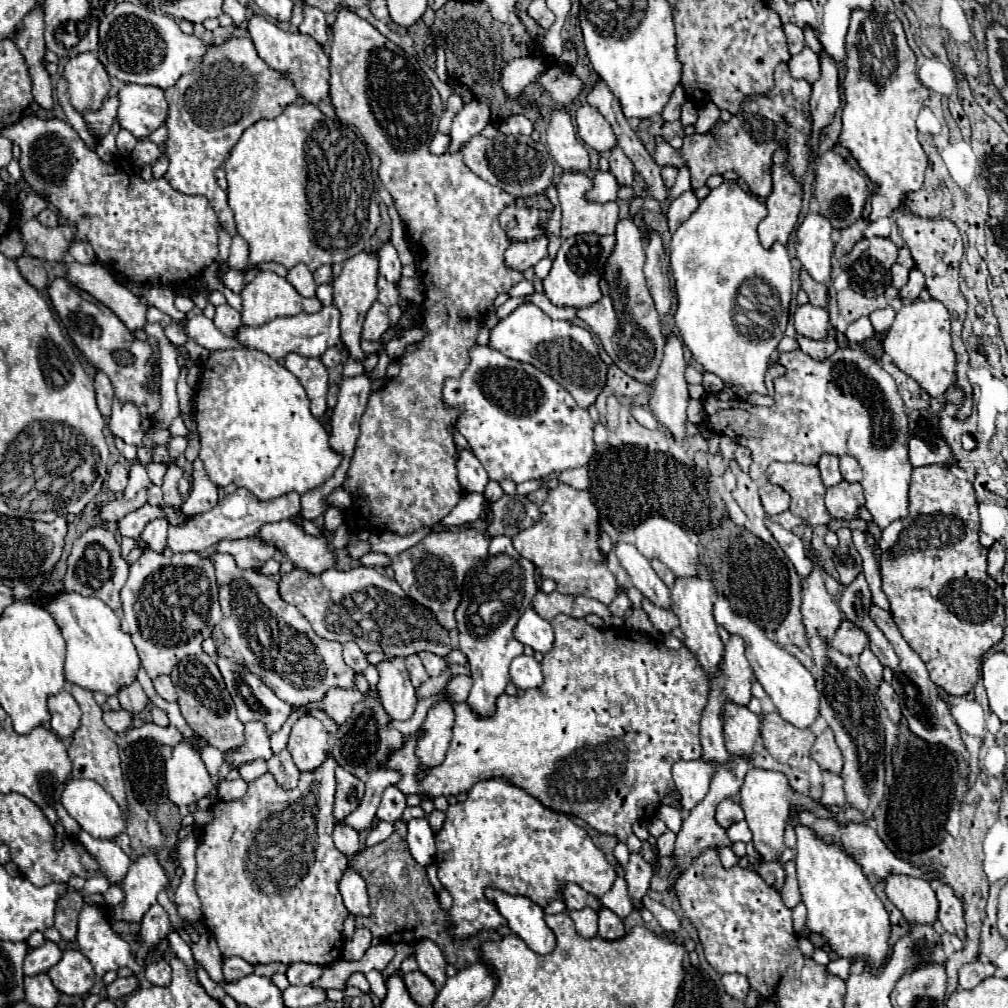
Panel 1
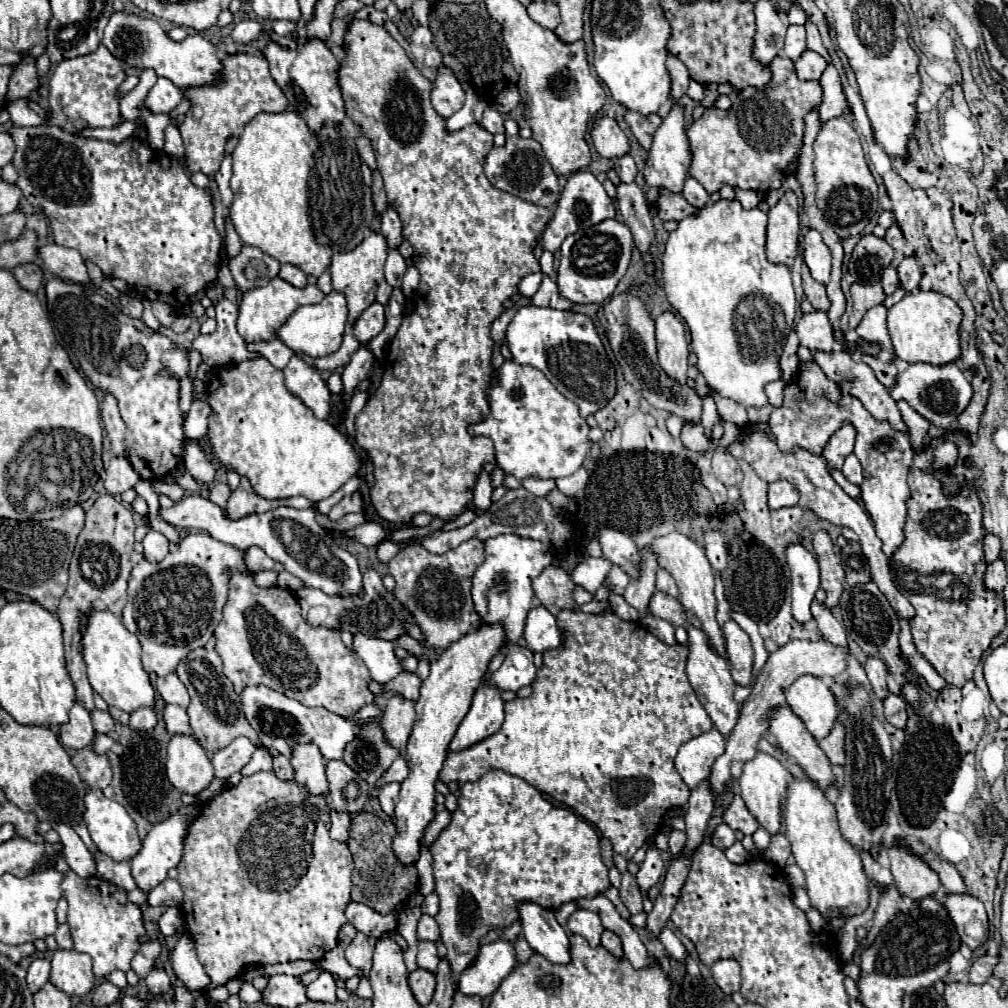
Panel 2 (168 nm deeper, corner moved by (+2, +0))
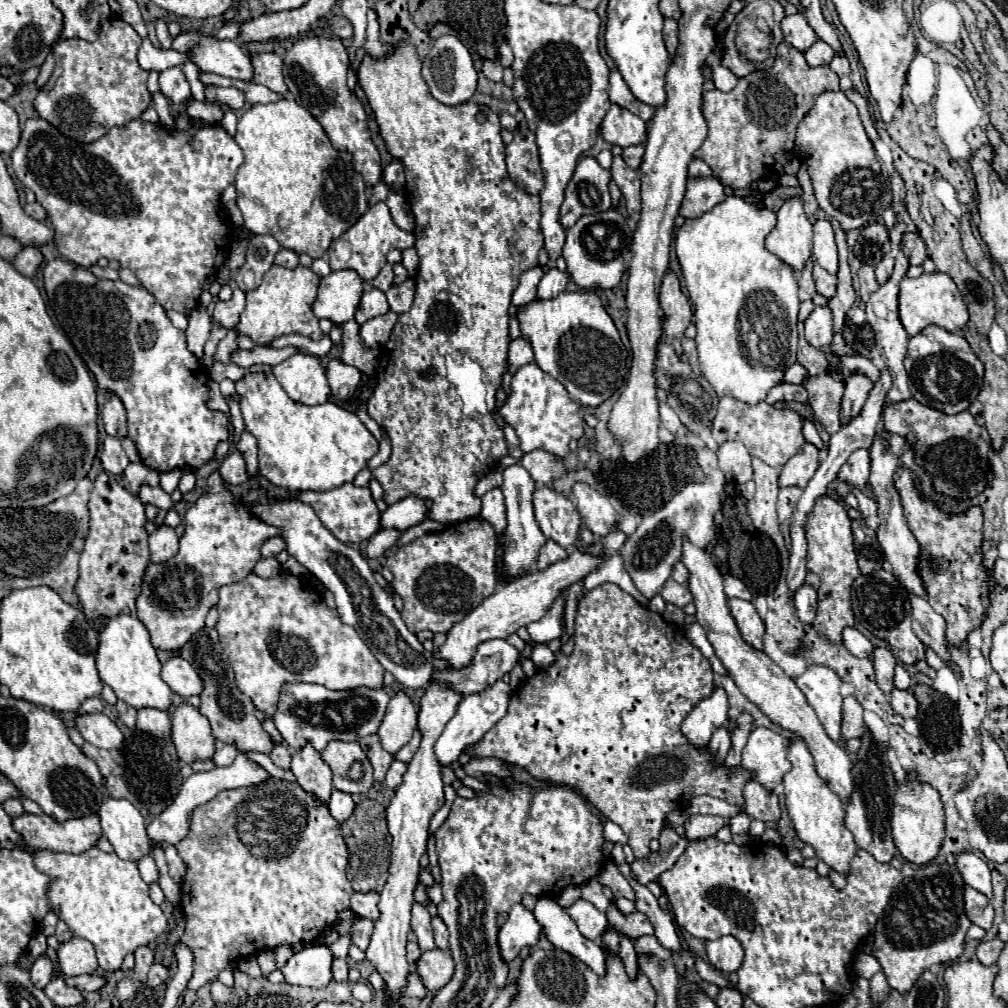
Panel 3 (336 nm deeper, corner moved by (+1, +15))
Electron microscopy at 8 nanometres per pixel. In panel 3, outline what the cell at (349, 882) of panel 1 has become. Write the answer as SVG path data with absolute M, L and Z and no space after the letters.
M368 891L368 893L354 893L350 899L350 907L358 913L358 917L366 917L376 921L380 917L378 911L378 901L380 895L376 891Z

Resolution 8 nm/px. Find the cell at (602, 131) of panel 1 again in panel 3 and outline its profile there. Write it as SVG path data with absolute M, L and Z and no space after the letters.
M612 105L602 121L602 137L610 145L640 145L646 141L646 123L628 109Z

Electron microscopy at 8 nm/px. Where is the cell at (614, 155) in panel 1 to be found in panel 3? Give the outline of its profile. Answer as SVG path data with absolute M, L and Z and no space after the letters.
M632 145L632 147L626 147L624 153L622 153L624 161L626 161L632 169L636 169L636 171L638 171L638 167L640 167L640 163L642 163L642 155L644 155L644 145Z

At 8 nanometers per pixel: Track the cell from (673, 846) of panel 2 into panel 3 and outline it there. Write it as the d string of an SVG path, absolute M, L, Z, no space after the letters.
M688 815L684 827L688 839L708 839L714 837L722 827L728 827L728 819L718 815Z

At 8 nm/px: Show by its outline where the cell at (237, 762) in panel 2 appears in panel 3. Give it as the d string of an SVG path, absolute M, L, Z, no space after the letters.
M216 741L216 753L214 753L212 761L214 761L216 767L228 767L228 765L232 765L236 753L238 753L238 749L236 749L234 745L228 745L228 743L222 743L222 741Z

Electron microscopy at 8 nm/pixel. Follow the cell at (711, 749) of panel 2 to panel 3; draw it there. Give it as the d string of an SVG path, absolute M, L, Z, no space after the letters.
M714 687L710 697L700 699L686 719L682 721L682 733L696 747L708 745L712 733L728 721L728 697L722 687Z

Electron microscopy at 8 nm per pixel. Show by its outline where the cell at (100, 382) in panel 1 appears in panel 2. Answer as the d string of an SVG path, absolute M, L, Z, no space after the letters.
M105 394L103 396L103 402L101 402L101 418L103 418L103 424L105 424L107 436L111 438L111 448L119 456L125 456L125 424L123 424L123 420L119 416L117 400L111 394Z

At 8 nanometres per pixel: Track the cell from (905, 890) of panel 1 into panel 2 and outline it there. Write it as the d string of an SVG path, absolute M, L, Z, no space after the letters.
M889 848L889 860L891 860L891 874L895 880L897 890L911 898L911 900L923 900L927 896L935 896L939 890L939 878L923 860L917 856L911 856L905 848Z

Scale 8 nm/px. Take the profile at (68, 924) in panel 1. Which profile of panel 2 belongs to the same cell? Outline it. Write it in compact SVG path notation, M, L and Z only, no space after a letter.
M63 922L57 926L57 932L55 932L55 940L57 940L57 946L59 948L73 948L73 938L71 938L71 930L69 930L69 924Z

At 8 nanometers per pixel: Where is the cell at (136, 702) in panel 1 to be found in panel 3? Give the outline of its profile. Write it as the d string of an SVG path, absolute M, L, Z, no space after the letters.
M138 709L138 723L136 729L150 733L158 739L170 737L170 717L168 713L160 713L158 709Z

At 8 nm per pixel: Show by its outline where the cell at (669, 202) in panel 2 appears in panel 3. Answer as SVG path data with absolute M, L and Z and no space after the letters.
M698 177L688 179L686 185L686 197L680 207L680 215L686 219L702 217L708 209L722 203L726 199L724 185L718 177Z

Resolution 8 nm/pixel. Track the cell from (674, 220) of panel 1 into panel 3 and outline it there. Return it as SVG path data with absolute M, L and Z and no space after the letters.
M692 159L688 165L688 177L710 177L712 169L702 159Z

